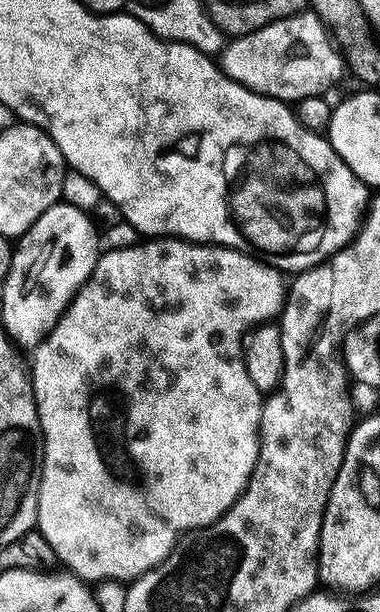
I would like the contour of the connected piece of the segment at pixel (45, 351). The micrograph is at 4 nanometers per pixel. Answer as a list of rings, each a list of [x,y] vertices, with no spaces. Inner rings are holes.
[[[149,238],[144,243],[139,242],[135,246],[127,246],[123,250],[111,250],[110,252],[101,252],[98,255],[97,265],[91,274],[91,278],[87,278],[85,285],[75,294],[75,298],[69,303],[57,325],[45,335],[45,340],[31,352],[31,356],[33,356],[33,364],[31,360],[33,393],[35,394],[37,413],[41,423],[41,437],[45,439],[45,453],[41,463],[41,485],[39,486],[39,498],[37,499],[36,531],[41,532],[43,538],[47,538],[51,550],[55,550],[58,561],[74,576],[78,576],[80,580],[86,582],[100,582],[103,580],[132,582],[147,570],[151,570],[159,562],[163,562],[163,558],[167,558],[167,554],[171,554],[171,550],[177,545],[179,534],[184,534],[195,528],[206,528],[208,524],[213,524],[238,500],[241,492],[247,486],[259,458],[259,450],[261,449],[261,406],[263,403],[263,393],[255,386],[255,382],[251,382],[251,374],[247,374],[245,338],[258,324],[268,324],[276,321],[286,303],[287,280],[281,269],[273,268],[257,259],[256,256],[249,256],[246,252],[240,252],[234,248],[222,248],[216,244],[198,244],[192,240],[182,240],[180,238]]]

